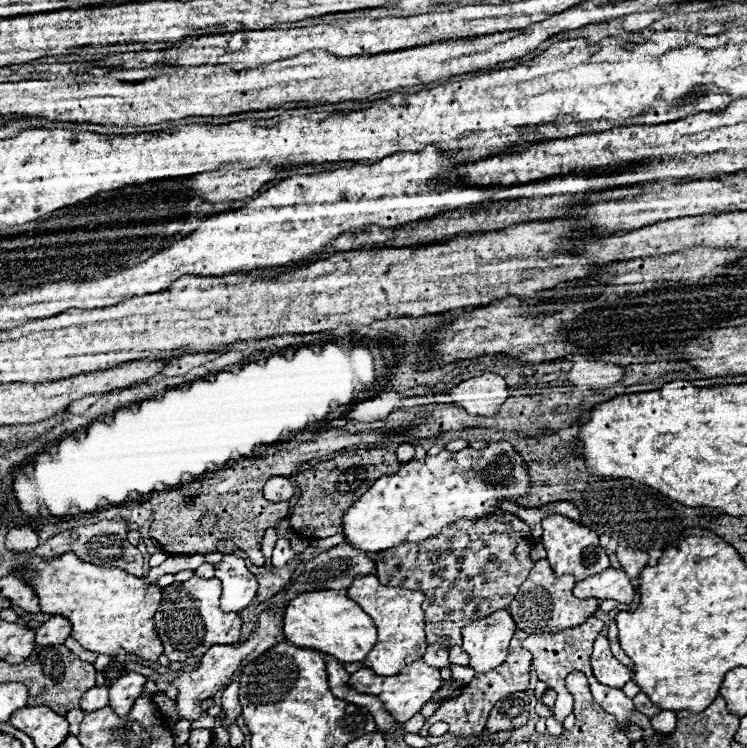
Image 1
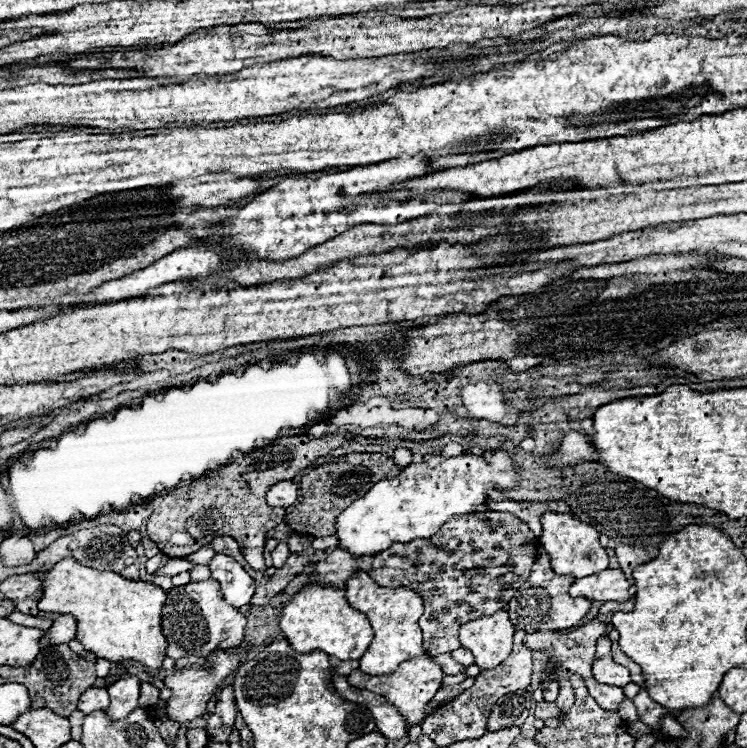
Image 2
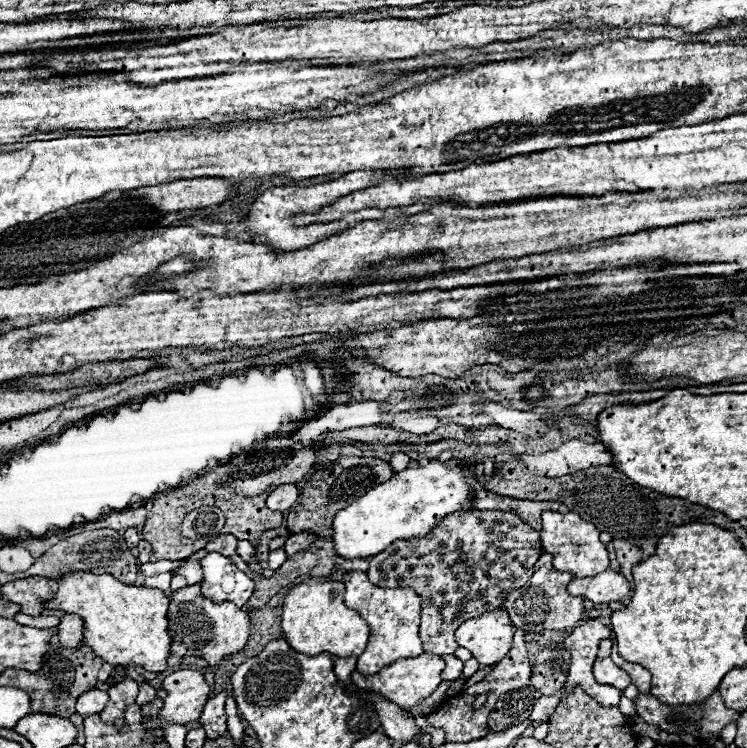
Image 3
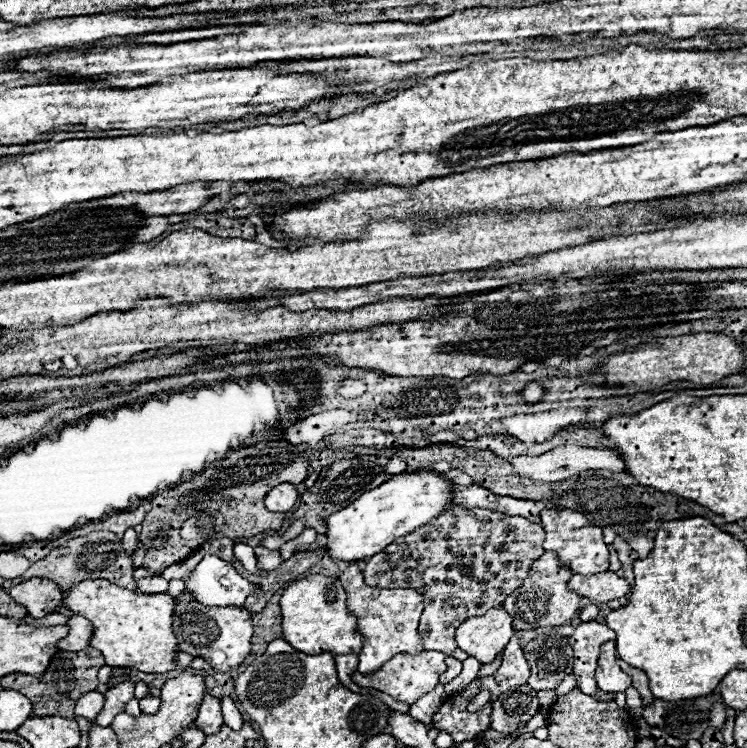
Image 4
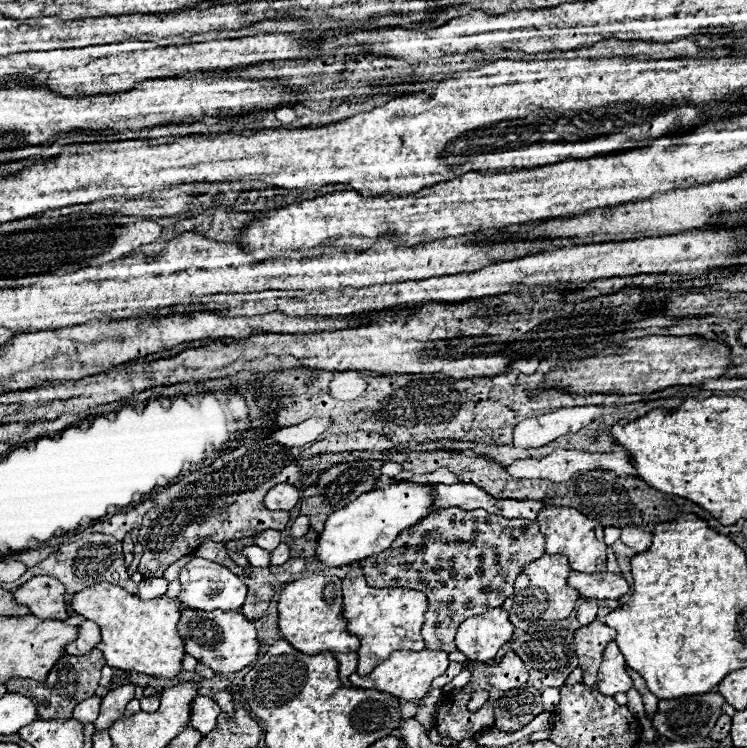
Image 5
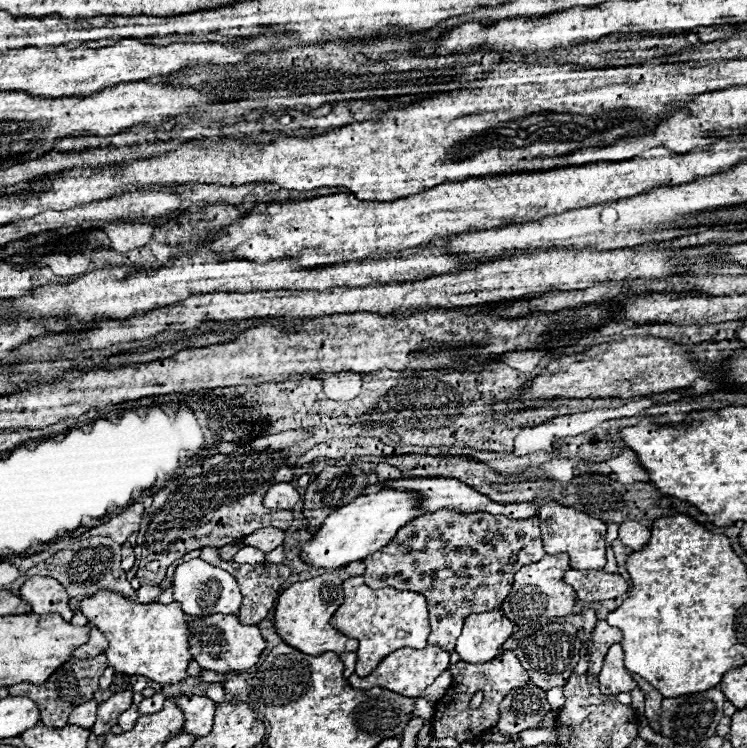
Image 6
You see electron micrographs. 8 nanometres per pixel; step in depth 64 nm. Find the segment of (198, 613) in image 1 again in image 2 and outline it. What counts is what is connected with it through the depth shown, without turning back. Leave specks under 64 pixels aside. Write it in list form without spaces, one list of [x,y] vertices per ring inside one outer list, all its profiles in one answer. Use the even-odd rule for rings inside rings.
[[[216,580],[190,582],[186,586],[176,586],[168,590],[168,600],[162,610],[162,632],[168,640],[166,656],[168,658],[186,658],[200,656],[208,658],[216,648],[238,648],[244,640],[246,616],[226,604],[220,596],[220,586]]]

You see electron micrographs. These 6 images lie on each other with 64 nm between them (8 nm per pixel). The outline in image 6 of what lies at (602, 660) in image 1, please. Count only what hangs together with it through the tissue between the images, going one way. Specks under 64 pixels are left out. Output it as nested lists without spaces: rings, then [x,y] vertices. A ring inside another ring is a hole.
[[[620,644],[610,646],[610,650],[604,658],[602,672],[598,674],[598,680],[600,680],[600,690],[606,692],[608,696],[612,696],[612,694],[616,696],[620,692],[632,692],[636,688],[636,682],[632,680],[630,672],[624,668]]]

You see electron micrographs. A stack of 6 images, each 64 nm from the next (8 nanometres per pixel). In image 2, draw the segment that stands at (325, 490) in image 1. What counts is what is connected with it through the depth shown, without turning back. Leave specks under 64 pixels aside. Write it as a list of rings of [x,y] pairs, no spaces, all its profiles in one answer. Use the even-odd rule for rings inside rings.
[[[346,454],[330,464],[322,464],[314,468],[310,474],[302,476],[300,500],[286,514],[286,522],[298,534],[314,538],[334,536],[336,534],[334,518],[338,518],[338,514],[344,508],[348,508],[348,504],[364,496],[364,492],[368,492],[368,488],[372,488],[376,480],[384,480],[384,476],[396,476],[396,472],[400,472],[400,468],[396,468],[392,458],[384,454]]]

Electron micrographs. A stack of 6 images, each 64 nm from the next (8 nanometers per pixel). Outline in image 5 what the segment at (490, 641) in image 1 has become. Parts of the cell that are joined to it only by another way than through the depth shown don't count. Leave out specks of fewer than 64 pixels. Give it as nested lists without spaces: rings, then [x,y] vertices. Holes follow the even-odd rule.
[[[492,608],[486,614],[470,616],[468,620],[462,622],[462,626],[458,628],[458,634],[456,634],[456,648],[472,662],[490,662],[490,660],[494,660],[494,656],[502,648],[502,644],[512,640],[512,632],[514,632],[514,626],[508,620],[508,612],[504,612],[502,608]]]

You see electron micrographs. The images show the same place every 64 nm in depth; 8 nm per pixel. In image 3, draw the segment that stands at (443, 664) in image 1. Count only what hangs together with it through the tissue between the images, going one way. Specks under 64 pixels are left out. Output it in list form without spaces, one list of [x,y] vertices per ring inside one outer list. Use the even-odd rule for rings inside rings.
[[[450,654],[450,656],[444,656],[442,660],[446,662],[446,668],[444,668],[444,672],[442,672],[442,680],[446,680],[446,682],[450,682],[450,680],[456,680],[456,678],[462,674],[464,662],[462,662],[462,660],[458,660],[454,654]]]

